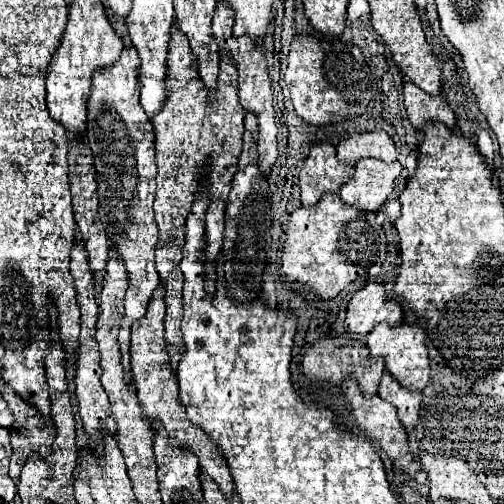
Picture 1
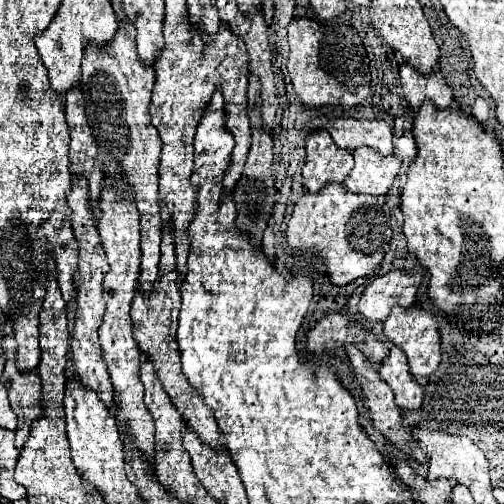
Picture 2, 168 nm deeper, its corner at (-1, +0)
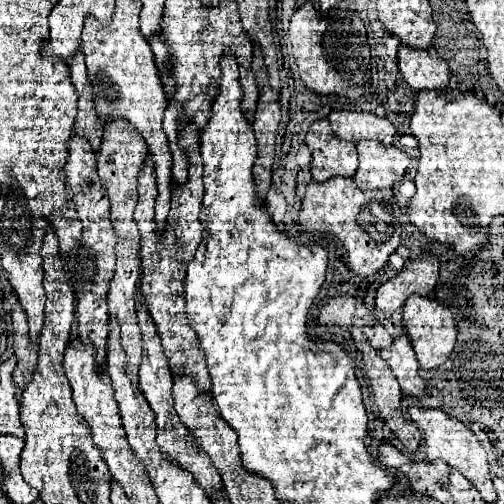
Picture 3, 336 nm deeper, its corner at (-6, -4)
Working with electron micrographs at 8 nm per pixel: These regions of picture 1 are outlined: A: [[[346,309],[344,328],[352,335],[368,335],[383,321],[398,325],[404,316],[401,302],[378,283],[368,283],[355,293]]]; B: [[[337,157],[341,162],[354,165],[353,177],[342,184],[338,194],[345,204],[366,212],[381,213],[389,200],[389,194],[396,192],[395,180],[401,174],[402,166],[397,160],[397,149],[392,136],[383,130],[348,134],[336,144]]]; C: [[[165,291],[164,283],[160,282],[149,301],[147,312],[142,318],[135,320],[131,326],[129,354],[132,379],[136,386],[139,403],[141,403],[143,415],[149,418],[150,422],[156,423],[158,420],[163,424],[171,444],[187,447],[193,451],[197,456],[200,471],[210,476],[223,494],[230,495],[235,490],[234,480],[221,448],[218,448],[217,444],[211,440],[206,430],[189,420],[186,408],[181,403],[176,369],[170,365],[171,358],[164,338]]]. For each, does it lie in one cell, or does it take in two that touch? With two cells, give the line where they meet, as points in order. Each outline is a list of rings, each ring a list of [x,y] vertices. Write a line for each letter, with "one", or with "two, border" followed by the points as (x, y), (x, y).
A: one
B: two, border (395, 161), (383, 161), (376, 157), (362, 157), (353, 164)
C: one

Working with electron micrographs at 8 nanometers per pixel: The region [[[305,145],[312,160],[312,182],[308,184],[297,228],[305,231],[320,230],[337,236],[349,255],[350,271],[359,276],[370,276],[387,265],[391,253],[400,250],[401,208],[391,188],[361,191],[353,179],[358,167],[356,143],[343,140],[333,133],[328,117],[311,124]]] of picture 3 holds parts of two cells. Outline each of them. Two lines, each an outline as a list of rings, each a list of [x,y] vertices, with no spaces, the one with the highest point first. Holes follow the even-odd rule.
[[[328,117],[311,124],[305,145],[312,156],[312,181],[325,182],[336,176],[355,176],[358,167],[356,143],[337,137]]]
[[[336,176],[325,182],[308,184],[297,228],[305,231],[320,230],[337,236],[349,255],[350,271],[359,276],[370,276],[387,265],[391,253],[400,250],[401,208],[391,188],[361,191],[353,177]]]

